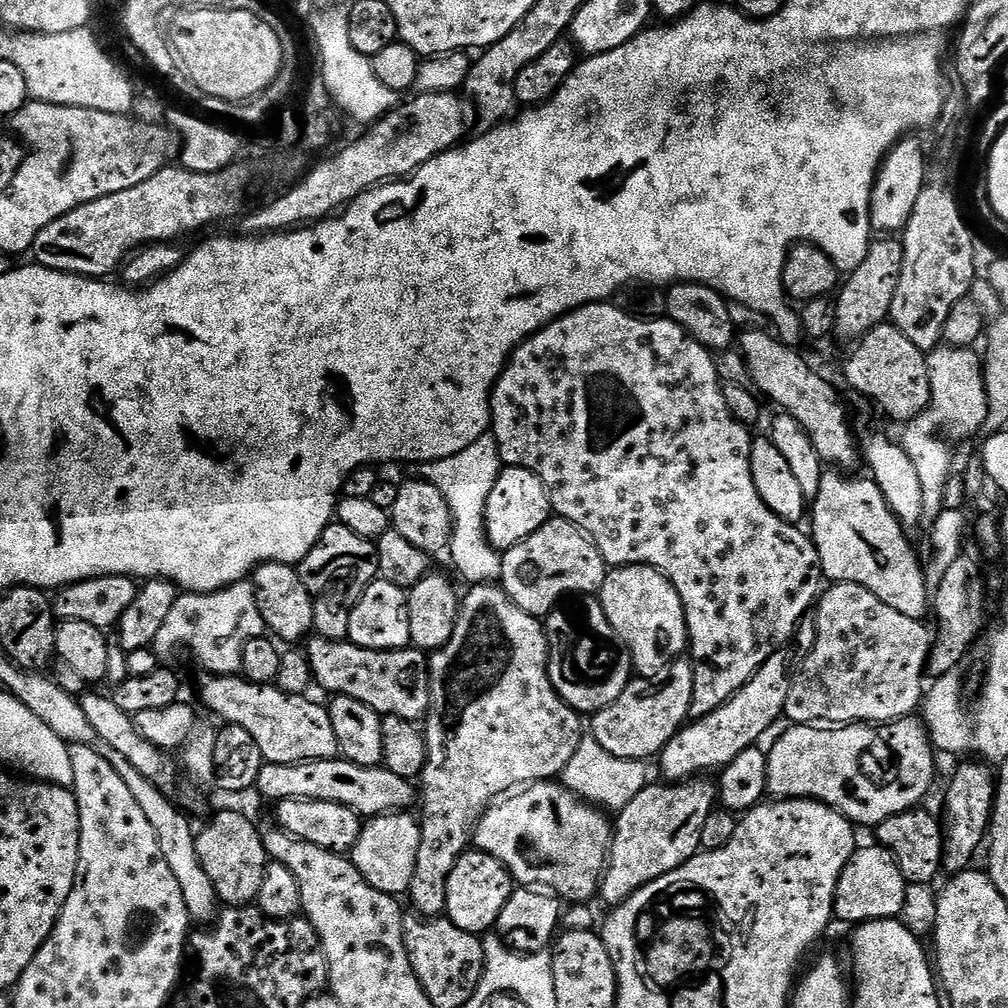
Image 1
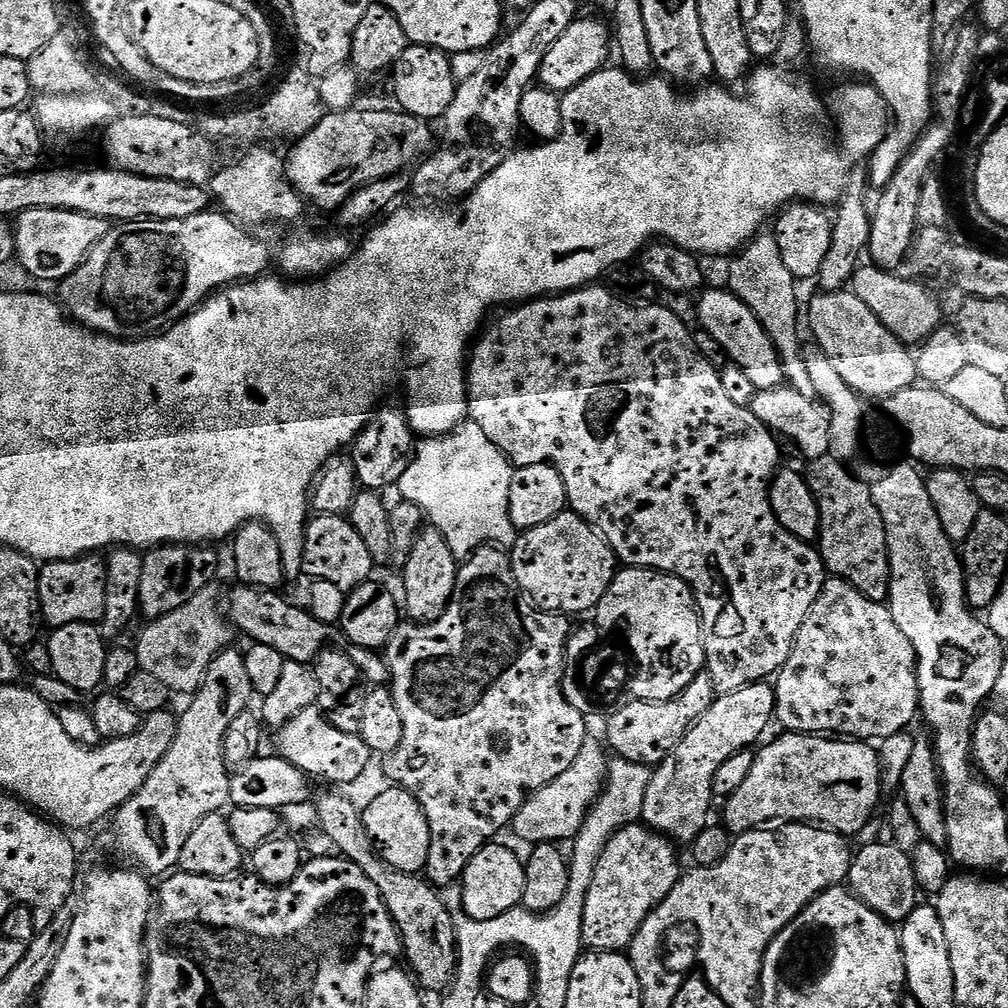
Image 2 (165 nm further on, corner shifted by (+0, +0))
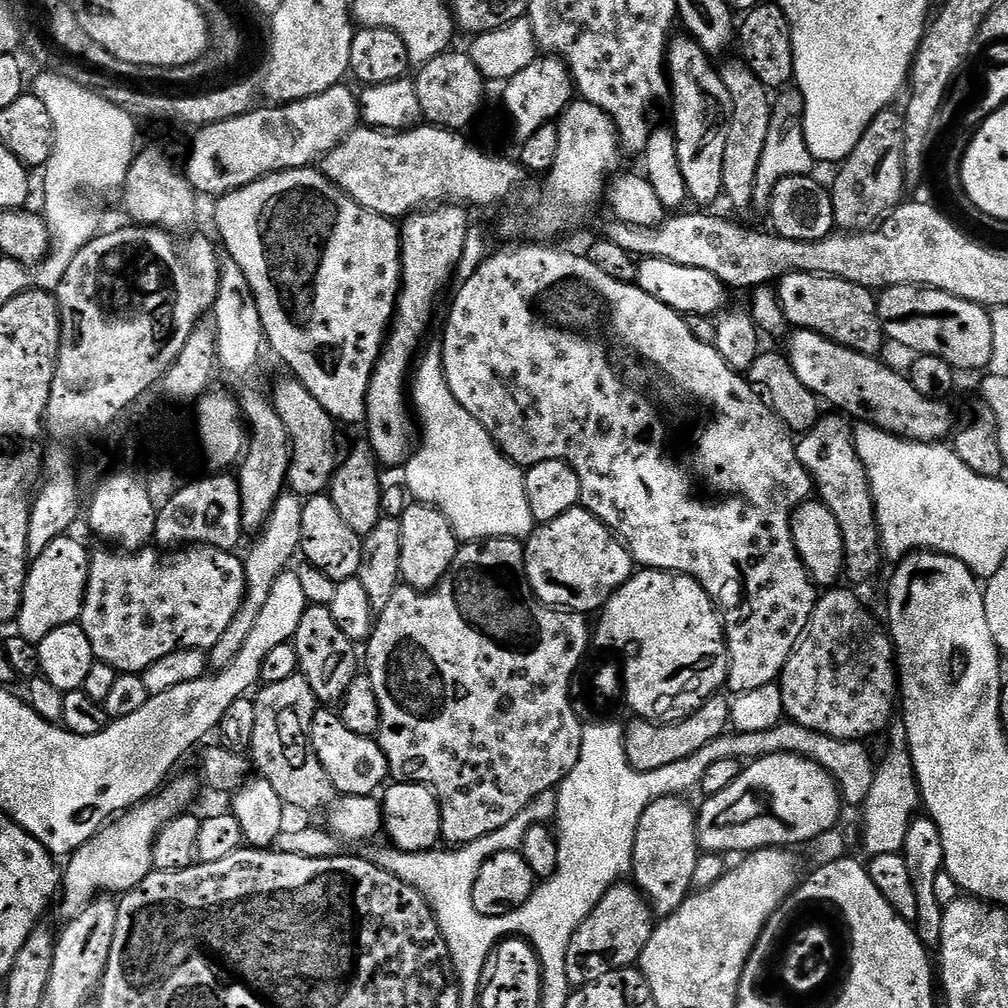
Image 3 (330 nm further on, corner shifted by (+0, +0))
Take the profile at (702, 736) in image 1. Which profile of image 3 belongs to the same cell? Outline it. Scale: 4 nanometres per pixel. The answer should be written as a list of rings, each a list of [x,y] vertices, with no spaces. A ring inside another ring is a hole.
[[[683,795],[660,796],[657,800],[652,800],[650,806],[642,810],[642,818],[634,834],[634,854],[630,876],[645,900],[648,901],[648,907],[660,918],[674,914],[678,906],[682,906],[682,902],[688,899],[693,891],[694,866],[698,866],[698,858],[702,854],[700,840],[696,836],[698,812],[695,807],[691,808],[684,800],[687,799]]]

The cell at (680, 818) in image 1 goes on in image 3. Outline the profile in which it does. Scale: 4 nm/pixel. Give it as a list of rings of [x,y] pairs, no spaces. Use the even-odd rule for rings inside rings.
[[[621,882],[610,889],[594,906],[594,910],[578,926],[566,950],[566,978],[573,989],[583,988],[590,980],[597,980],[614,970],[633,967],[639,961],[646,942],[650,942],[654,927],[654,913],[648,907],[639,888],[632,882]]]

